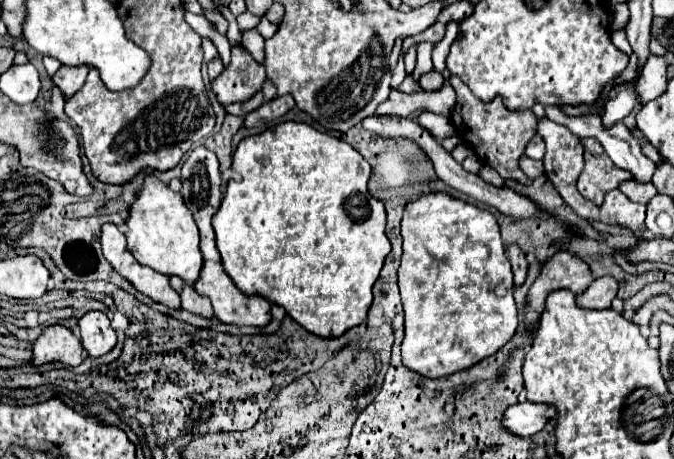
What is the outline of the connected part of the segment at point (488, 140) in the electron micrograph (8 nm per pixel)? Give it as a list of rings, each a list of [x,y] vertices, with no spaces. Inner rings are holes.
[[[451,75],[451,85],[457,93],[457,105],[451,113],[451,121],[461,135],[459,139],[471,145],[475,155],[485,165],[493,167],[503,179],[513,179],[523,185],[531,185],[531,179],[519,169],[519,159],[527,143],[537,135],[537,119],[533,111],[509,111],[499,97],[491,103],[483,103],[469,91],[469,87],[457,75]]]

